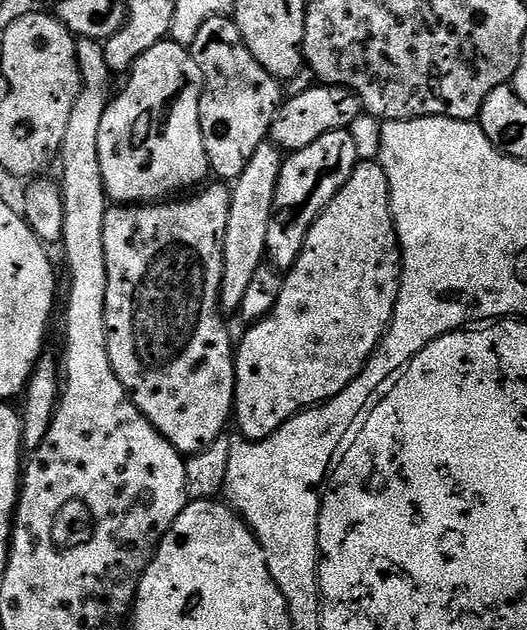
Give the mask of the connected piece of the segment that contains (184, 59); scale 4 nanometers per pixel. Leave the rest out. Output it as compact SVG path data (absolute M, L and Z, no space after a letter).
M170 39L149 47L149 51L137 59L126 81L127 86L120 93L118 90L105 111L105 119L101 119L101 135L97 135L97 151L101 151L101 175L108 198L124 205L159 203L172 195L202 186L209 177L205 139L201 135L199 118L203 76L190 48Z

